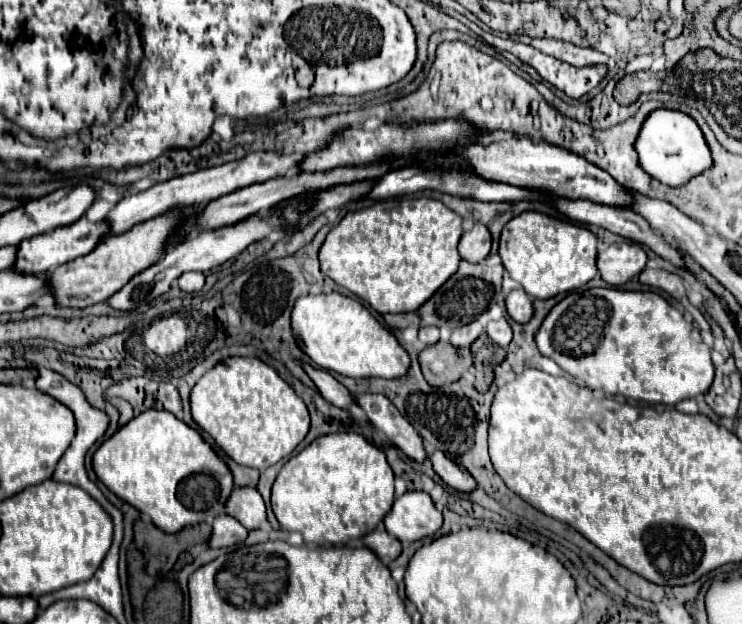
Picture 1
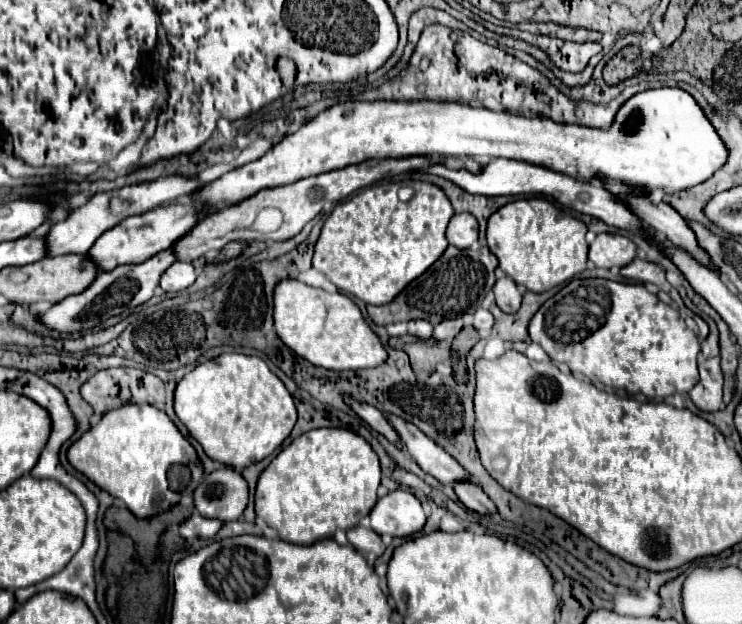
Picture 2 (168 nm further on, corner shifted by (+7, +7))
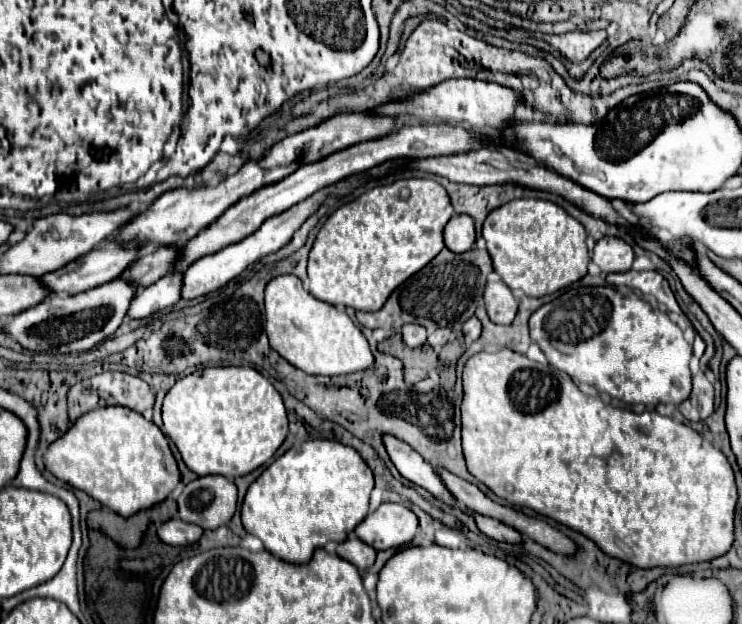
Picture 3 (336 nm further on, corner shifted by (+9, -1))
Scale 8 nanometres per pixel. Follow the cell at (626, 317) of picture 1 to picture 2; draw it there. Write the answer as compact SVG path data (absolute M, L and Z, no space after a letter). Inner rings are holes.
M576 278L540 306L540 310L530 320L528 332L530 332L528 346L532 342L540 344L546 350L548 354L546 360L550 360L552 366L560 365L562 362L570 368L570 372L582 374L574 376L576 380L603 388L606 392L616 390L613 388L622 388L626 392L644 394L648 398L664 398L676 392L686 394L698 382L696 356L700 352L700 344L696 334L684 324L676 310L660 302L642 284L622 284L602 278L592 280Z

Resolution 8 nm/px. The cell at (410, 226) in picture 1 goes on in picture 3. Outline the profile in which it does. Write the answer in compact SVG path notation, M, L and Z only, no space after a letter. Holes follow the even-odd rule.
M401 178L386 186L376 186L356 200L342 204L320 228L310 250L310 294L334 306L342 304L364 312L380 310L380 306L388 300L388 294L392 294L400 282L406 282L412 274L416 274L416 270L422 270L444 248L442 230L452 214L454 210L448 192L430 178Z

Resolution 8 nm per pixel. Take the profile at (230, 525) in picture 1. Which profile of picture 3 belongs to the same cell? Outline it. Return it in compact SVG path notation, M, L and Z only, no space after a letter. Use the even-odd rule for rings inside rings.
M172 518L158 528L158 536L162 538L162 542L166 542L170 546L186 546L186 542L194 544L202 538L202 534L204 534L204 530L200 526L188 524L180 518Z

